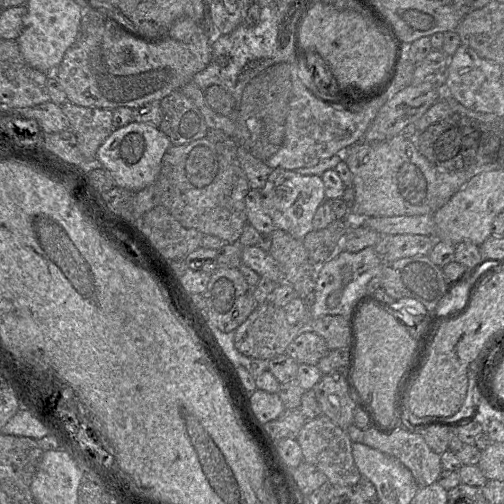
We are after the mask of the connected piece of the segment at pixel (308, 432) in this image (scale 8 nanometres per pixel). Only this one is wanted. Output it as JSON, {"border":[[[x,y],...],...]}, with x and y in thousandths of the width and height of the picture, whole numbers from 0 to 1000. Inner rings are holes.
{"border":[[[639,821],[619,833],[609,833],[587,869],[599,895],[601,915],[637,935],[647,944],[651,960],[706,964],[716,948],[698,905],[700,877],[687,853]]]}

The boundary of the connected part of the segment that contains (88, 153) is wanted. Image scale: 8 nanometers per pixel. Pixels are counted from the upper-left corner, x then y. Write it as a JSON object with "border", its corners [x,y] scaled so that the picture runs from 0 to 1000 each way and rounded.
{"border":[[[135,198],[119,208],[137,240],[137,256],[153,276],[153,292],[171,315],[190,313],[198,288],[224,260],[224,218],[163,212]]]}

